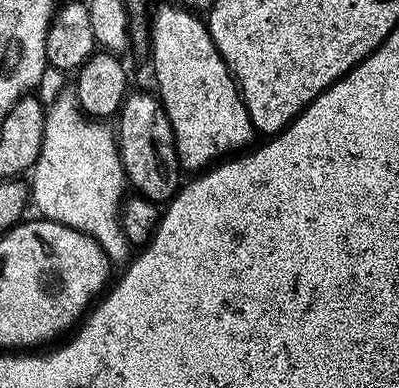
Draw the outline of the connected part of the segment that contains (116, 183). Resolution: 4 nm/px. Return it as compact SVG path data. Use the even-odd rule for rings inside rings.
M72 92L49 103L44 144L32 171L30 192L41 217L92 236L102 245L111 263L118 264L125 263L132 254L120 217L124 201L122 189L126 190L128 183L118 154L115 131L106 126L109 125L105 121L86 117Z

